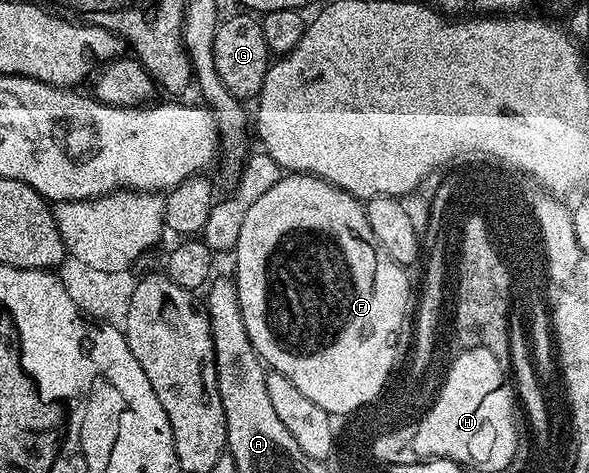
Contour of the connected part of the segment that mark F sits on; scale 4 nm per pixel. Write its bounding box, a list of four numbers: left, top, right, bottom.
[234,173,414,417]

